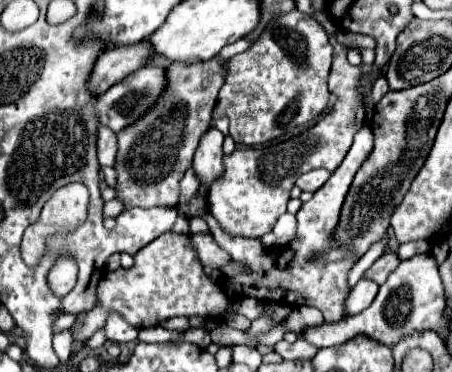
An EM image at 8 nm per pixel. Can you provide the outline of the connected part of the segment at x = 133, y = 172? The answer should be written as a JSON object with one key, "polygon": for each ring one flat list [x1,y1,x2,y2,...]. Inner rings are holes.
{"polygon":[[213,57,211,61,189,61,189,63,171,63,167,67,167,89,165,95,155,103,155,109,143,117,143,121,137,121,131,125,131,129,123,129,123,133,117,133,119,139,119,153,117,153,117,197,125,201,125,209,129,207,155,207,155,205,169,205,175,207,179,199,179,179,183,173,191,167,195,149,199,145,199,139,209,129,211,113,217,103,217,93,223,87,225,73,227,73,227,61]]}

